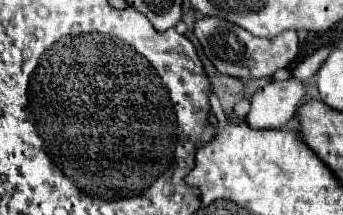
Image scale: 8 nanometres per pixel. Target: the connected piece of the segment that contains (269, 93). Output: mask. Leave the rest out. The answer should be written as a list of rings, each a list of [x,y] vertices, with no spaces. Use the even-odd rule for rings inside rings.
[[[296,79],[266,83],[250,99],[246,121],[252,129],[282,129],[296,113],[304,85]]]

